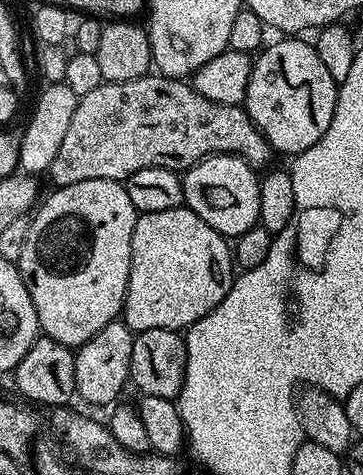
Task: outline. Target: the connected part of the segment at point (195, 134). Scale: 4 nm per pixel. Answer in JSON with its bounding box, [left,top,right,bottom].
[49,73,273,188]

